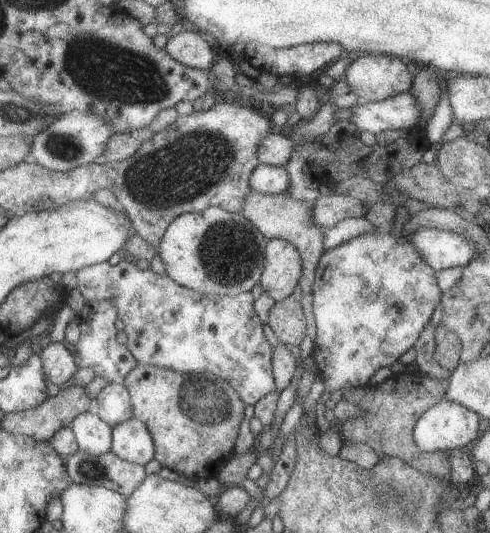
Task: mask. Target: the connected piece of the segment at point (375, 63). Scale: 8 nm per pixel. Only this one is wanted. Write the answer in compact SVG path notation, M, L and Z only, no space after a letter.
M370 53L347 64L340 80L344 80L350 88L350 92L356 94L361 101L377 102L410 91L413 77L409 75L406 64L402 63L398 57Z

